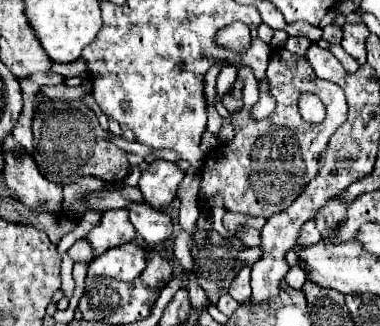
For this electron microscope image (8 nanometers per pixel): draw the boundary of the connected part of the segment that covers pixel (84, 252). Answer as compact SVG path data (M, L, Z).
M86 238L78 240L70 250L68 254L72 256L72 260L90 260L92 258L92 250L90 250L90 244L86 242Z

